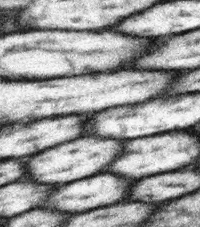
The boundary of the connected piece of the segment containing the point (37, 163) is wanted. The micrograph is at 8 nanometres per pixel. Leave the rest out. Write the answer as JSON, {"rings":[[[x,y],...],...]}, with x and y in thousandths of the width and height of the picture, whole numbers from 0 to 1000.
{"rings":[[[395,608],[375,626],[335,626],[315,643],[255,652],[235,661],[235,678],[175,678],[155,687],[155,722],[135,714],[135,731],[155,731],[155,784],[215,811],[345,811],[375,793],[415,793],[415,784],[455,784],[475,767],[495,767],[555,705],[585,696],[585,670],[605,661],[615,626],[595,617],[515,617],[515,608]]]}

